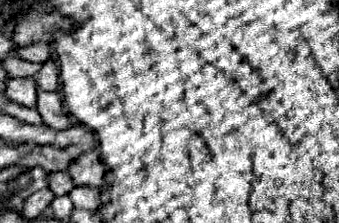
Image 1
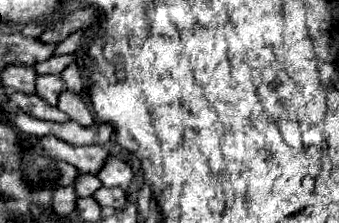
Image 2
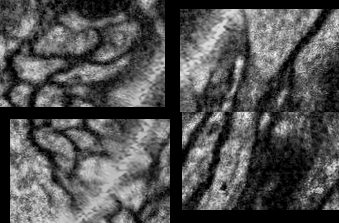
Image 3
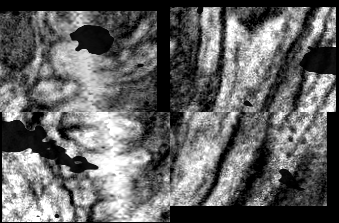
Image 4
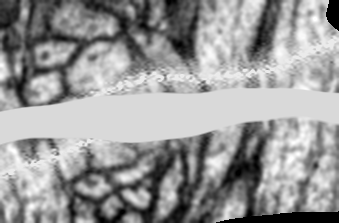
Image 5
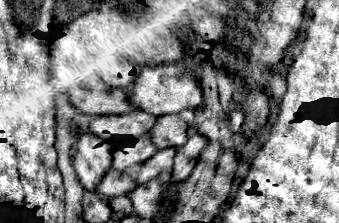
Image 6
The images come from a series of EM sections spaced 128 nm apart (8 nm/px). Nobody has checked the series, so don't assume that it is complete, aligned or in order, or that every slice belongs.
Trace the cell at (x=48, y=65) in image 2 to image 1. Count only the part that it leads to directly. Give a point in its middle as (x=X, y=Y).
(x=18, y=68)

